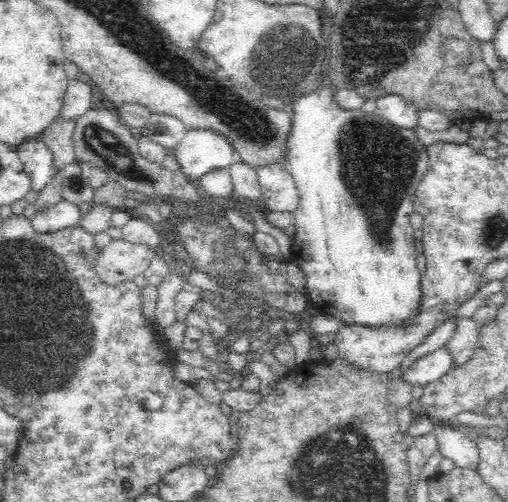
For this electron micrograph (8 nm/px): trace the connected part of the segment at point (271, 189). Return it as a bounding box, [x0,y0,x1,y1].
[255,165,299,212]

